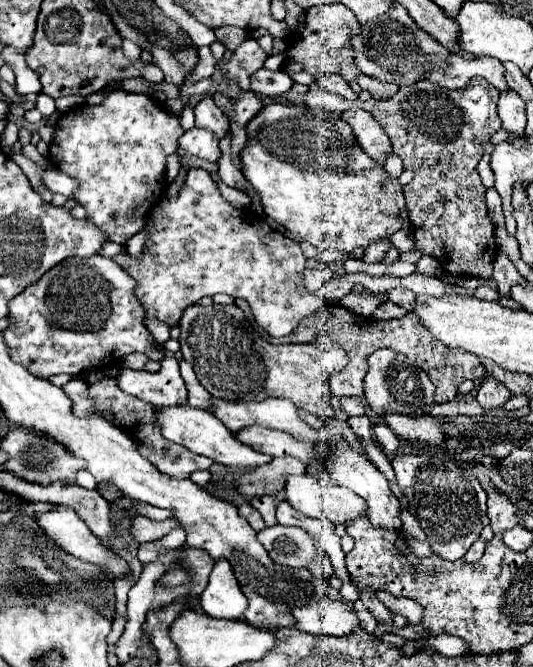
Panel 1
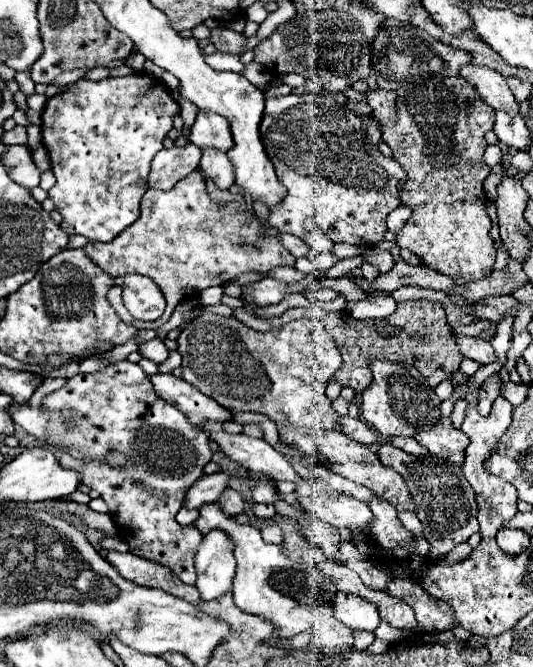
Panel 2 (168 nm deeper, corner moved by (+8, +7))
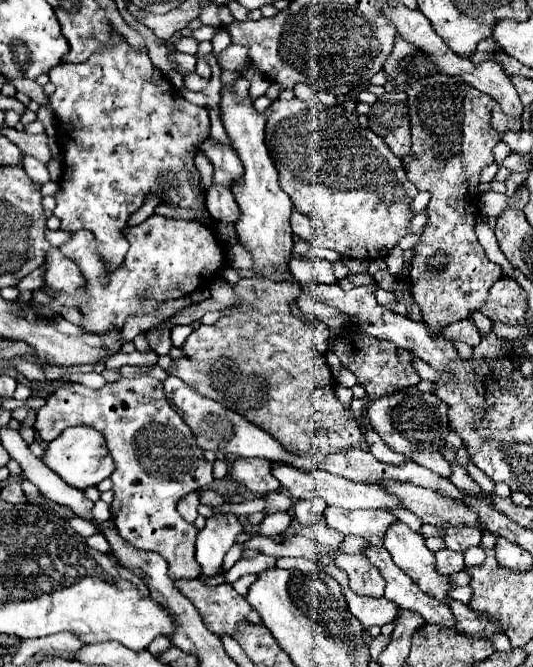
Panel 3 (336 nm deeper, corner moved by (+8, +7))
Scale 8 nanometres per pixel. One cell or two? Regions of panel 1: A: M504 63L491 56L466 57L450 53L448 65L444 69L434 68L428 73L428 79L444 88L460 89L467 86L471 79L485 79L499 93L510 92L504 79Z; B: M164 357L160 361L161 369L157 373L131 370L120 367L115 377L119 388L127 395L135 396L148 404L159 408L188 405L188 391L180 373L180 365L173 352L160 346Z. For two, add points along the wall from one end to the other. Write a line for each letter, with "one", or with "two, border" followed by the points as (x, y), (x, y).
A: one
B: one

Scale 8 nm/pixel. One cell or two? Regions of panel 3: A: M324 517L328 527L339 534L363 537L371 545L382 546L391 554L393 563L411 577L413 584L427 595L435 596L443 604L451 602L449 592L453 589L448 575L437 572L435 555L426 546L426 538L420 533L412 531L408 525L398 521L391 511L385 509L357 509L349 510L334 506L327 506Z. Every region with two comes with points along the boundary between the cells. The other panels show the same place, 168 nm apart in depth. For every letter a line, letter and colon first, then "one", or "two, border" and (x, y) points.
A: two, border (397, 519), (385, 531), (382, 545)

